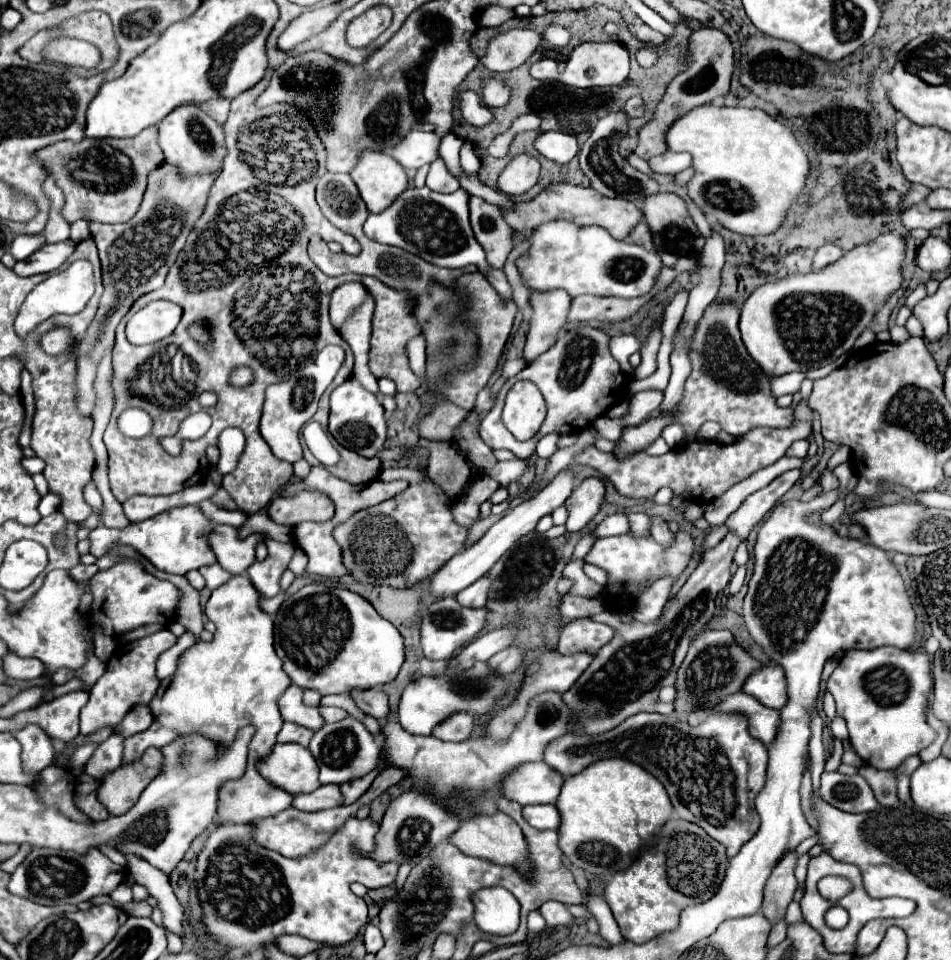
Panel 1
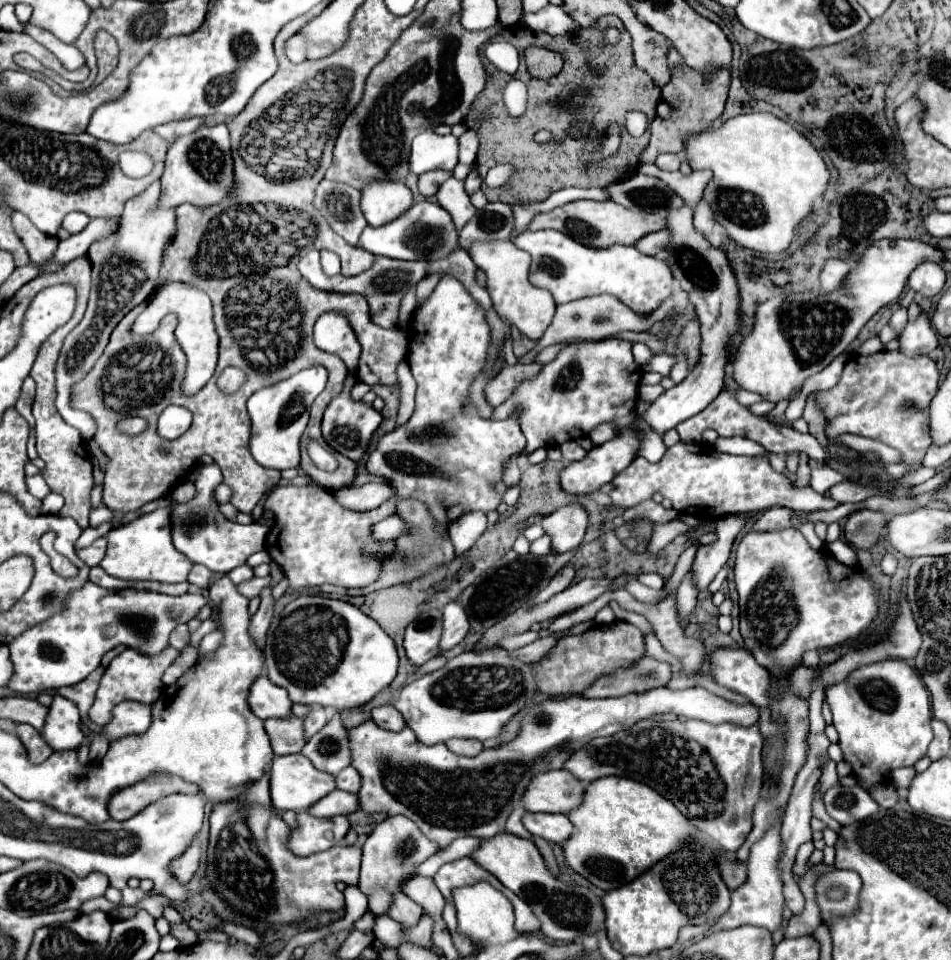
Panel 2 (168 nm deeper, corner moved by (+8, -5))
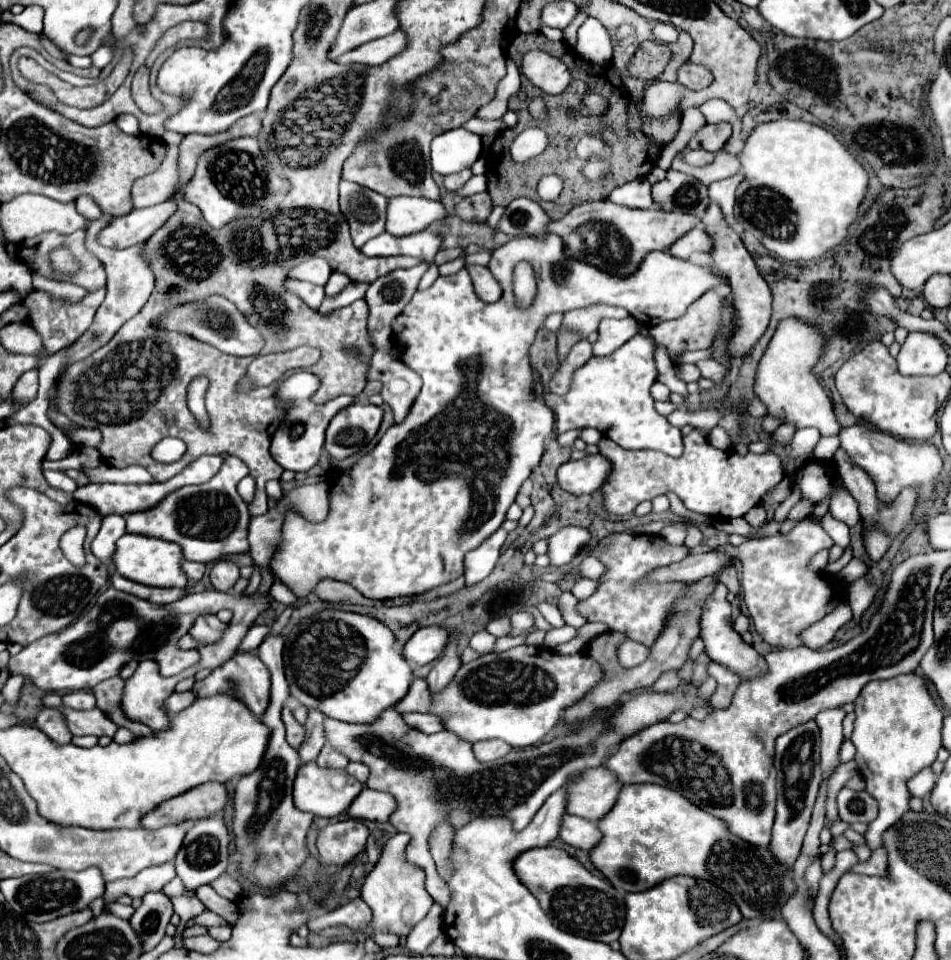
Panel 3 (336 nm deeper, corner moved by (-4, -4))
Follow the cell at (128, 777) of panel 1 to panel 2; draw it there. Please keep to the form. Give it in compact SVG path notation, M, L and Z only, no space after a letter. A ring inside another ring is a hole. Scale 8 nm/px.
M159 773L147 777L145 781L137 781L137 785L129 785L113 793L113 797L109 797L109 815L111 819L125 821L135 813L139 813L145 805L171 793L199 793L199 787L181 781L179 777L169 777L165 773Z

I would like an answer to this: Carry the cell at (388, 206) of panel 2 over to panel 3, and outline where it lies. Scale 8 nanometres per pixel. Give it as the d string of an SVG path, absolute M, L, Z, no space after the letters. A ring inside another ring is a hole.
M397 196L389 200L387 232L393 236L409 236L445 218L447 218L447 210L441 202L429 198Z

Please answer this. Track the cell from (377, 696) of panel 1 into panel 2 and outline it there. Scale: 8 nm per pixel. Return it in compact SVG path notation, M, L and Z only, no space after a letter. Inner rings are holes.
M381 705L375 707L371 711L371 719L381 727L381 729L389 729L389 731L399 731L405 727L405 721L401 717L401 713L393 707L393 705Z

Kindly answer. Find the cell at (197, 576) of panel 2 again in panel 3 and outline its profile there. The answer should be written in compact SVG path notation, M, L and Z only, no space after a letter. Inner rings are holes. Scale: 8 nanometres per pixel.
M181 560L181 570L185 572L185 576L187 576L189 582L197 582L197 580L203 578L203 574L205 574L207 568L205 568L205 564L199 564L199 562Z

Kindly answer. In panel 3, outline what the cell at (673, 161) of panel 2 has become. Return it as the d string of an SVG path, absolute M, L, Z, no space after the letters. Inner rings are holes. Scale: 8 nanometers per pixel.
M685 150L685 162L693 164L693 166L705 166L705 164L711 164L715 154L711 152L705 152L705 150Z

